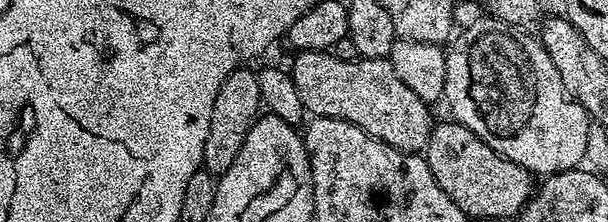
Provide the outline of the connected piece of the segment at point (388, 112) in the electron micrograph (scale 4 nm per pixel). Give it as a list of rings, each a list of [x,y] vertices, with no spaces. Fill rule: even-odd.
[[[304,49],[293,56],[288,72],[296,83],[296,91],[300,91],[307,114],[344,119],[404,153],[425,150],[436,124],[435,118],[430,118],[431,106],[396,75],[387,58],[349,61],[336,59],[321,49]]]

